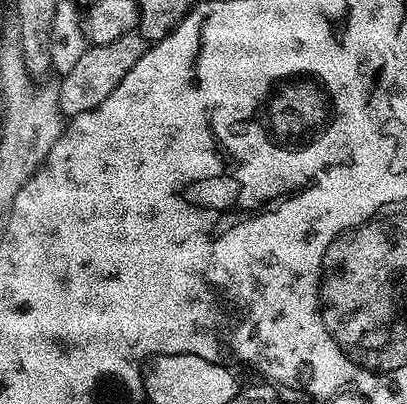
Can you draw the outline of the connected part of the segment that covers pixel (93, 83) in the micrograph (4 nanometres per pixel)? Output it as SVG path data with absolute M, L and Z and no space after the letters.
M137 31L116 41L108 41L108 45L87 46L84 57L80 57L80 61L76 61L76 65L72 65L72 69L68 69L68 73L60 79L58 103L63 116L73 117L99 107L104 97L108 97L108 93L112 93L112 89L116 89L116 85L128 77L128 69L132 69L132 65L144 57L147 46L146 38Z

